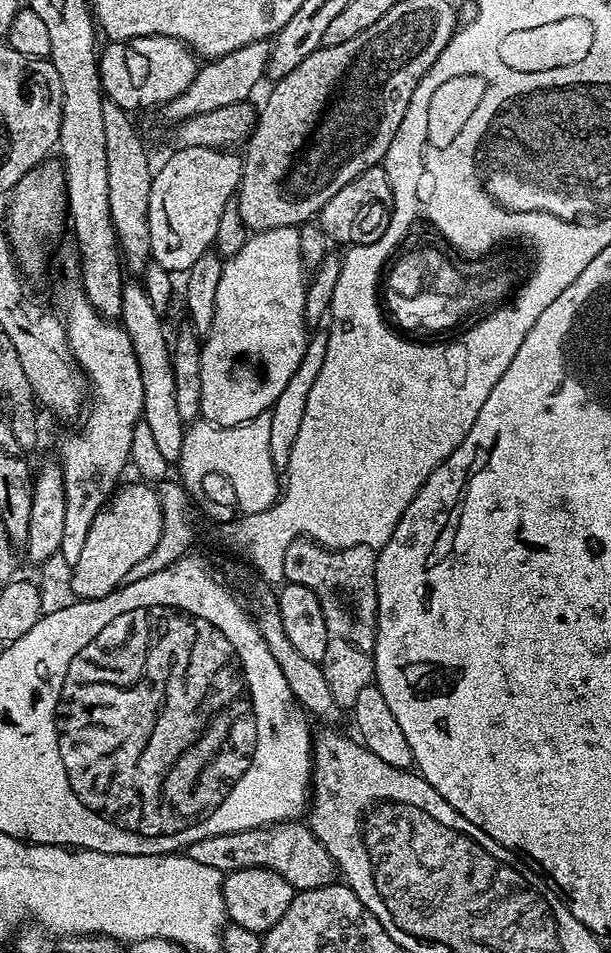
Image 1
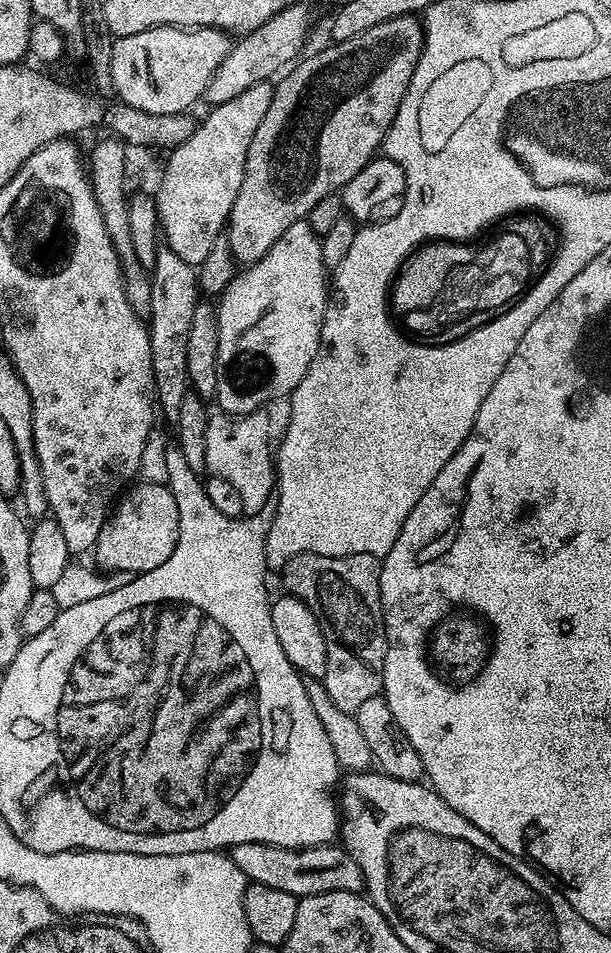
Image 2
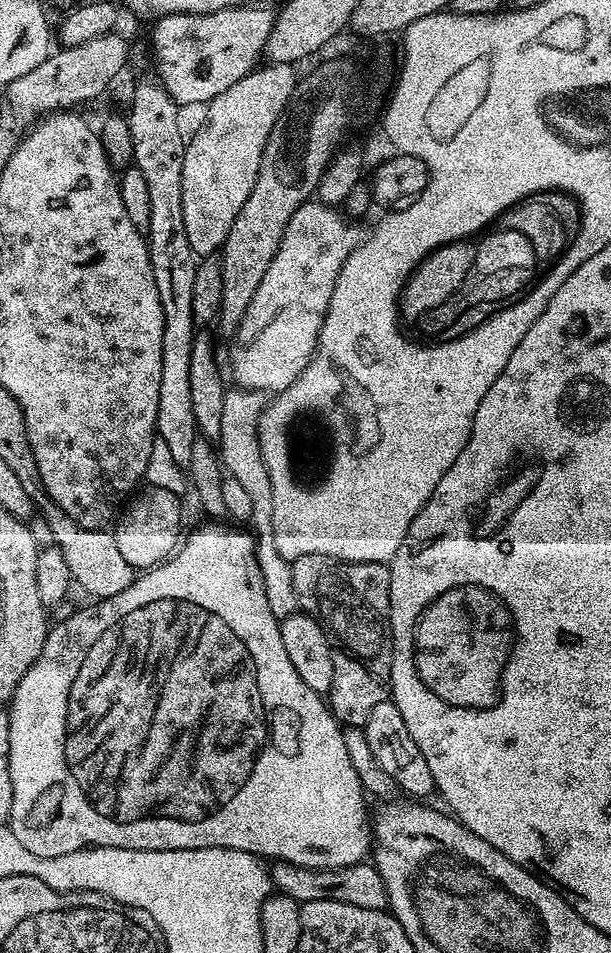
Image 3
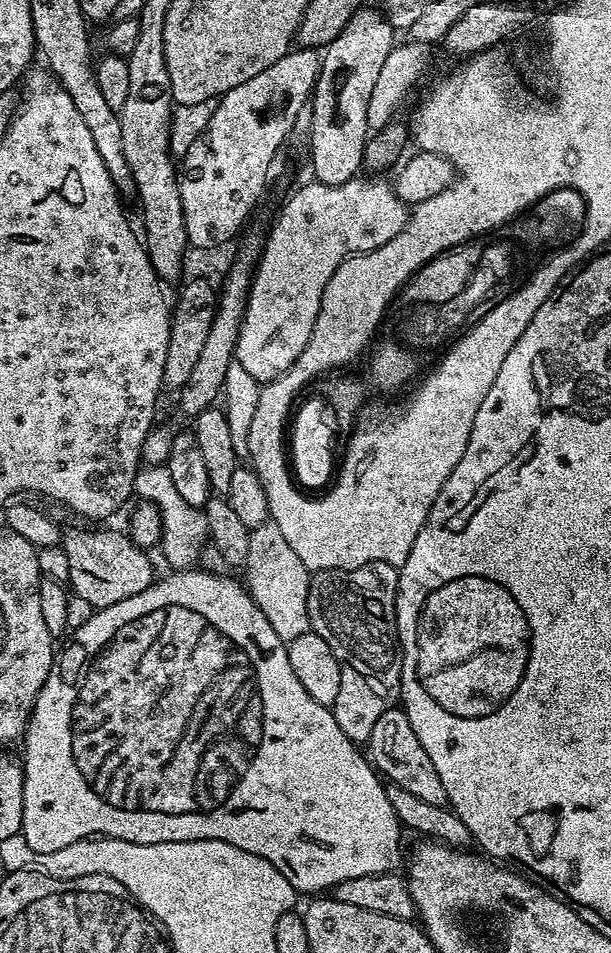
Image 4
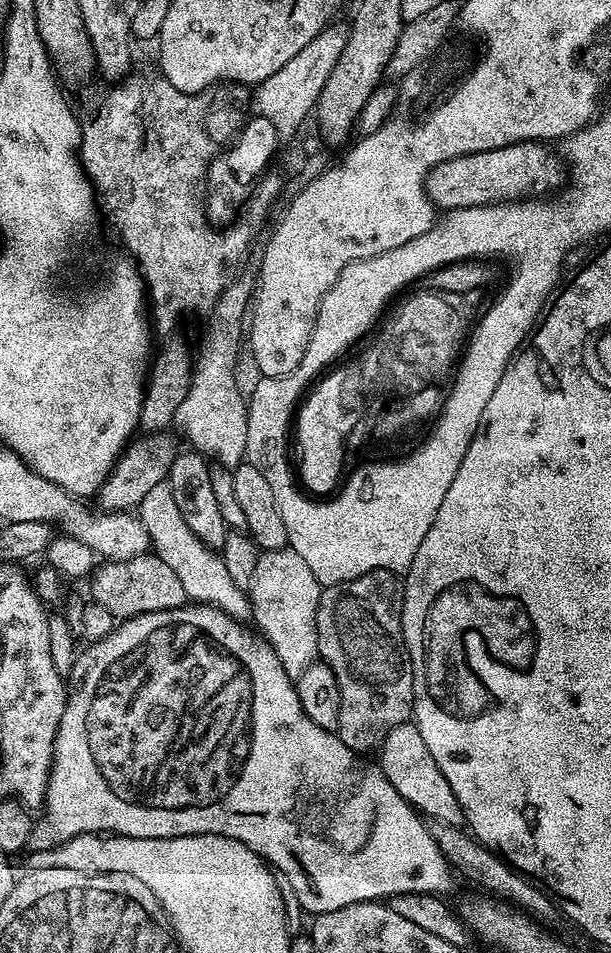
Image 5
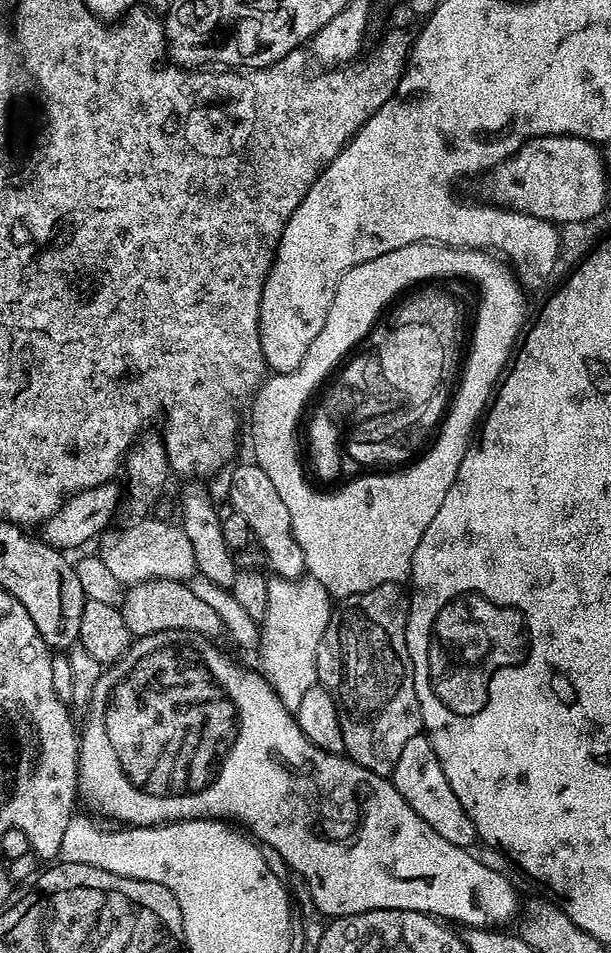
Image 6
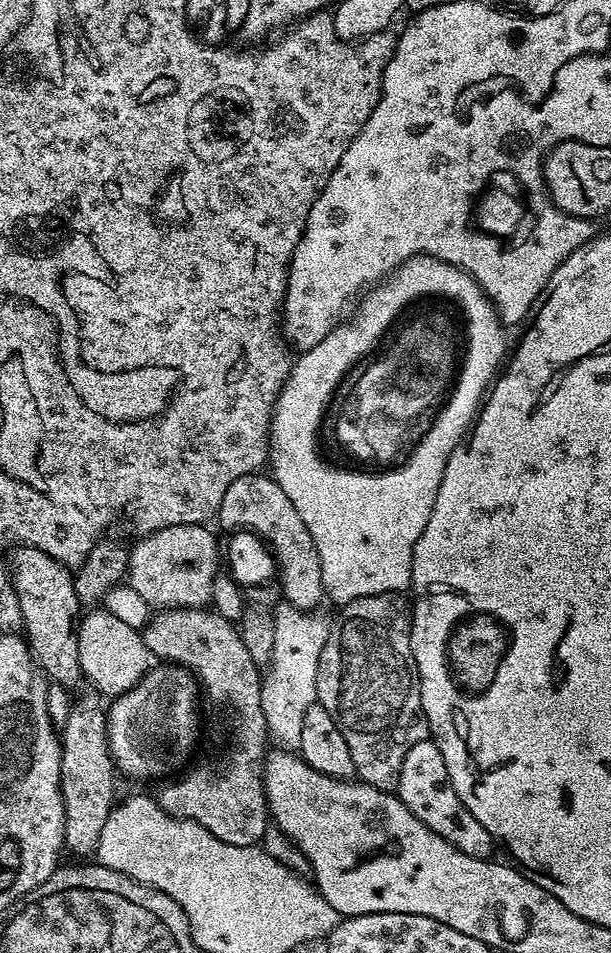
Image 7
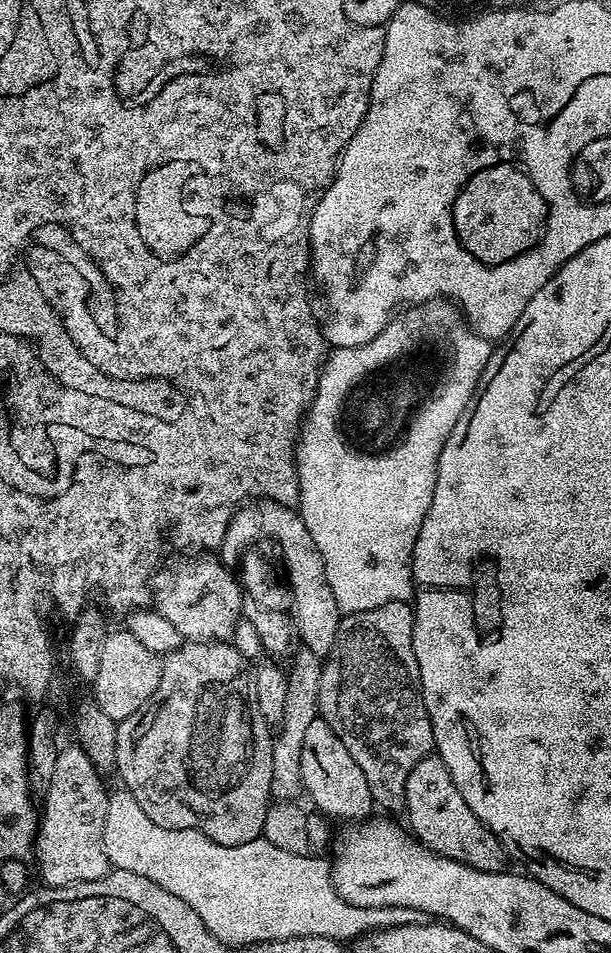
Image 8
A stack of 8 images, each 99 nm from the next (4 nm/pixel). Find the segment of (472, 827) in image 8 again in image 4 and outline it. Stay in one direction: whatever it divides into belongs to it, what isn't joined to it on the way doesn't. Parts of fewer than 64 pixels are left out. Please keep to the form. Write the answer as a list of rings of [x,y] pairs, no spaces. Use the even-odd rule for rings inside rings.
[[[403,707],[386,710],[386,714],[378,718],[378,723],[374,725],[374,731],[368,739],[366,752],[377,773],[385,781],[398,785],[402,790],[406,790],[406,794],[422,798],[422,802],[441,806],[448,804],[442,778],[438,778],[438,770],[434,770],[434,762],[430,762],[430,754],[426,754],[422,742],[418,742],[418,734],[414,734],[414,726],[410,726],[410,718]]]

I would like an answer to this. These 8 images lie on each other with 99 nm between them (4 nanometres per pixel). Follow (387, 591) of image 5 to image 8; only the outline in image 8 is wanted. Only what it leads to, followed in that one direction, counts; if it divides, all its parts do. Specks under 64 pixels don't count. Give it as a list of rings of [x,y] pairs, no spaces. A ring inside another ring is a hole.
[[[386,602],[386,606],[378,606],[378,610],[345,615],[334,638],[334,646],[323,661],[316,687],[319,719],[327,722],[330,730],[342,738],[342,746],[350,750],[362,774],[366,774],[373,801],[388,812],[405,811],[406,780],[424,758],[433,755],[436,742],[430,714],[420,693],[420,671],[412,645],[413,615],[413,605],[408,602]]]

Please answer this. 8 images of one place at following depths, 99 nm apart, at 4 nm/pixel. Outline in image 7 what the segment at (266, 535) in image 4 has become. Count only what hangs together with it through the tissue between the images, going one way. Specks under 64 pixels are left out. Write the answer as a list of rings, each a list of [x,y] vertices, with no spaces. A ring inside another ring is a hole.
[[[280,602],[274,608],[274,654],[266,666],[260,686],[260,701],[262,702],[262,714],[268,723],[268,735],[273,741],[276,740],[281,749],[299,749],[302,742],[302,718],[306,718],[306,710],[317,703],[316,683],[318,682],[318,662],[322,650],[328,641],[329,621],[316,616],[315,611],[296,608],[287,602]]]

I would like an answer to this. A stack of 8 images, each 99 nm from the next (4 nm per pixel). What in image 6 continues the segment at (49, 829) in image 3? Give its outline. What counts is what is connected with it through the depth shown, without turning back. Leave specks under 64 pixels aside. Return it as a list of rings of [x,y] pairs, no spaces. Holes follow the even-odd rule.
[[[166,630],[165,632],[159,632],[158,634],[150,634],[149,636],[141,636],[133,639],[130,647],[124,652],[124,657],[121,660],[115,660],[112,664],[107,665],[101,671],[98,682],[94,686],[94,694],[92,700],[86,705],[86,712],[88,717],[84,720],[84,728],[79,729],[78,739],[80,741],[80,759],[78,761],[78,792],[84,800],[93,808],[96,812],[101,812],[104,816],[109,816],[110,819],[116,820],[112,822],[119,822],[124,826],[139,826],[141,824],[170,824],[174,820],[203,820],[205,818],[211,818],[213,820],[222,820],[225,822],[237,822],[241,820],[245,824],[243,827],[247,829],[249,833],[261,845],[266,847],[273,847],[278,850],[279,854],[288,864],[289,869],[293,873],[296,872],[304,879],[304,884],[308,887],[308,896],[312,899],[312,904],[318,911],[324,915],[324,918],[335,918],[338,916],[349,916],[350,914],[362,914],[363,912],[369,912],[375,908],[393,908],[394,910],[410,910],[411,912],[425,912],[427,916],[434,916],[444,922],[451,922],[456,926],[463,926],[464,928],[495,928],[497,930],[503,929],[508,926],[508,923],[512,919],[515,921],[518,916],[518,909],[521,907],[522,900],[516,897],[516,888],[499,872],[496,868],[491,868],[488,864],[483,864],[480,860],[475,860],[471,855],[473,854],[467,848],[459,848],[454,846],[454,842],[446,842],[446,838],[442,838],[442,834],[436,833],[433,828],[426,826],[426,822],[422,822],[422,818],[418,818],[418,814],[414,814],[414,810],[406,802],[406,798],[402,798],[402,794],[398,794],[398,790],[392,785],[391,779],[386,776],[379,776],[374,774],[370,770],[366,770],[362,766],[358,766],[358,762],[349,760],[347,755],[337,754],[334,752],[327,752],[322,750],[318,746],[314,746],[314,742],[310,742],[310,738],[306,738],[306,734],[302,734],[302,730],[298,726],[295,715],[289,712],[286,706],[282,706],[282,702],[278,698],[278,694],[274,694],[274,690],[270,686],[270,682],[266,682],[266,678],[261,676],[259,671],[253,670],[252,672],[248,668],[243,668],[236,660],[231,660],[222,649],[216,645],[207,636],[199,636],[197,632],[187,632],[186,630]]]

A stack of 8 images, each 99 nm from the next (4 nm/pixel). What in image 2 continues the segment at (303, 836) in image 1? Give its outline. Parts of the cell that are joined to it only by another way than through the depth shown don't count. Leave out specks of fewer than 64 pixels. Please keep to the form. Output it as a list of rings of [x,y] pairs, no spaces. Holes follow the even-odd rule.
[[[260,842],[236,844],[230,850],[234,866],[246,874],[253,884],[270,886],[274,890],[286,890],[294,897],[313,896],[327,892],[365,891],[364,875],[349,852],[343,847],[323,844],[317,848],[283,848]]]

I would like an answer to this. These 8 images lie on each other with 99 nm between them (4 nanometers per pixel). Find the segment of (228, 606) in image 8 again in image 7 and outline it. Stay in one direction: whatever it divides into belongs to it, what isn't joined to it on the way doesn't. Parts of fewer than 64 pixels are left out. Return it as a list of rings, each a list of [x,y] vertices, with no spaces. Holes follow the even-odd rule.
[[[183,524],[141,535],[128,554],[126,584],[156,610],[205,607],[212,598],[216,567],[222,564],[221,549],[216,549],[216,536],[210,529],[202,524]]]

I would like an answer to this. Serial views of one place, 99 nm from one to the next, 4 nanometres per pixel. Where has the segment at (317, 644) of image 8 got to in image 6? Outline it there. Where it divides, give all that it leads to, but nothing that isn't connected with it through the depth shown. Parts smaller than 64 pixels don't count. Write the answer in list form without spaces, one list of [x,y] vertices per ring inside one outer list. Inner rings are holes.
[[[254,462],[239,464],[231,469],[233,481],[230,482],[229,501],[232,511],[250,522],[250,530],[254,530],[256,544],[264,551],[269,566],[273,568],[271,571],[282,578],[299,580],[305,575],[306,569],[302,546],[298,546],[298,538],[294,538],[294,526],[290,526],[290,510],[286,510],[266,470]]]

